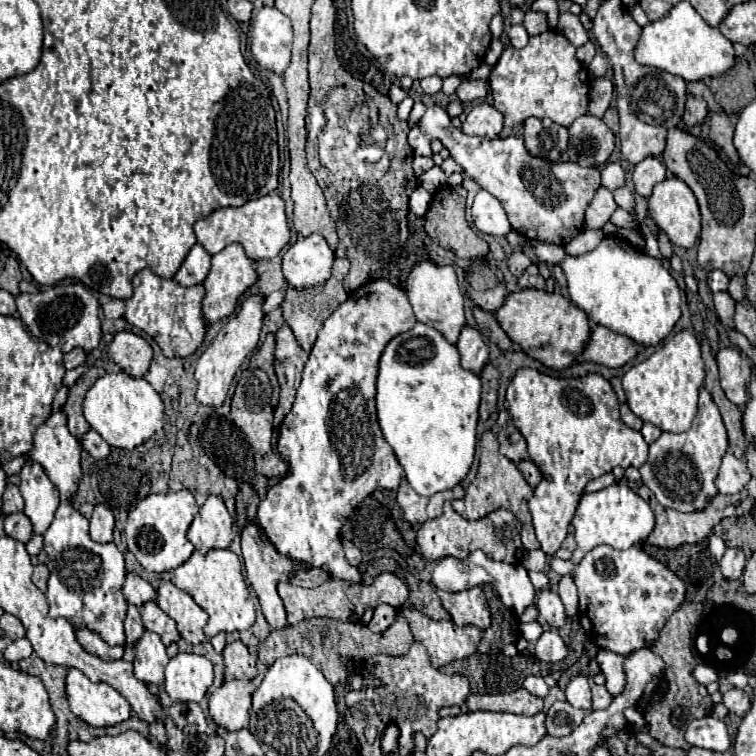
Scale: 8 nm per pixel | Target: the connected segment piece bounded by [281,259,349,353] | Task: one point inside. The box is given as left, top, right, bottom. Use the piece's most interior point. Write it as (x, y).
(304, 310)

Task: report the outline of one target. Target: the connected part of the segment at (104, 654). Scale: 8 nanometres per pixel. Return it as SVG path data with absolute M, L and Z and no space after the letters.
M79 629L79 631L75 631L75 635L77 635L77 641L91 653L91 655L97 655L97 657L101 657L101 659L105 659L105 661L117 661L117 659L121 659L123 657L123 645L107 645L97 633L93 633L93 631L89 631L89 629Z

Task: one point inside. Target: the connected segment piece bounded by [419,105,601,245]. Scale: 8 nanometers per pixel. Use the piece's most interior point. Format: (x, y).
(504, 167)

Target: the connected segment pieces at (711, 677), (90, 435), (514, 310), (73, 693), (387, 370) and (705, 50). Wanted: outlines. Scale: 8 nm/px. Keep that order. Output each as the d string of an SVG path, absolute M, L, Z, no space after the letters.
M697 665L695 671L693 671L693 675L695 675L695 679L701 685L709 685L709 683L717 681L717 677L719 677L717 671L713 671L713 667L709 667L709 665Z
M87 431L83 437L81 437L81 445L83 445L83 449L91 455L91 457L95 457L95 459L105 459L107 455L109 455L109 451L111 451L111 447L101 439L101 435L97 433L97 431Z
M521 289L509 293L505 303L495 311L495 317L515 345L519 345L541 365L555 371L577 365L591 337L589 315L559 293L547 293L539 289Z
M69 669L67 701L71 711L91 727L113 727L131 717L129 703L107 683L93 683L79 669Z
M415 323L413 329L393 337L379 361L377 377L377 419L387 443L393 447L411 487L425 497L447 491L457 485L469 471L475 457L475 429L479 419L481 381L479 375L459 365L457 347L451 345L435 327Z
M681 1L663 19L641 29L641 37L635 47L635 59L641 65L657 67L685 81L701 81L705 75L719 77L725 73L735 61L735 53L731 41L725 39L719 29L709 27L687 1Z

